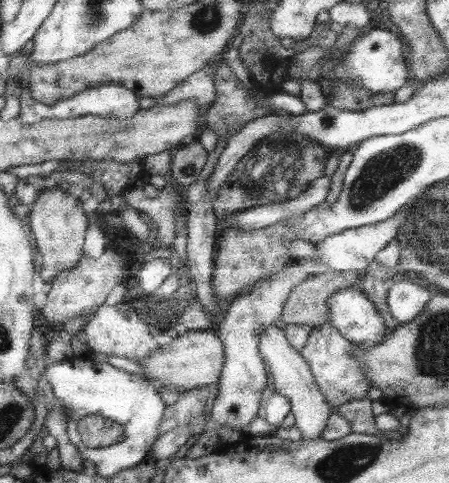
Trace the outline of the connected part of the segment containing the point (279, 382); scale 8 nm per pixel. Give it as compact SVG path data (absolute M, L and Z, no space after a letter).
M271 325L265 326L259 334L257 334L259 355L266 367L269 376L269 391L279 393L289 401L289 414L293 414L295 418L295 428L301 434L301 440L321 439L321 430L325 428L327 416L331 414L331 407L325 403L321 396L321 391L315 386L315 381L311 376L309 367L303 357L289 345L289 341L285 338L281 329Z

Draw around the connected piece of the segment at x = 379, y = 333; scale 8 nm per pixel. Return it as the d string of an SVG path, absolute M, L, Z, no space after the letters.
M357 285L327 298L327 316L331 326L353 344L367 342L370 347L387 333L377 309Z

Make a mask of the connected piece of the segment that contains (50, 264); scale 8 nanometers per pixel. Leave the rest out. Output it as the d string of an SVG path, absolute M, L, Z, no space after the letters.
M53 185L35 197L30 207L27 224L35 240L35 252L41 255L41 266L38 270L43 283L51 283L52 279L69 270L82 257L82 246L88 218L83 214L82 204L78 198L68 194L64 188Z

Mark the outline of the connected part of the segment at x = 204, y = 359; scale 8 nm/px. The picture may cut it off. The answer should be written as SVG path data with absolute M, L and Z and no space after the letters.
M187 330L173 338L167 346L151 350L145 358L137 360L143 376L157 387L175 386L182 393L197 387L209 387L218 381L222 366L221 339L215 332L193 332Z

